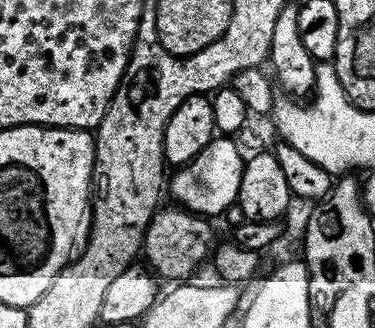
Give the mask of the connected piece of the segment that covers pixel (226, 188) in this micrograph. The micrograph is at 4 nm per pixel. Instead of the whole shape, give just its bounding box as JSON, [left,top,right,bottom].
[168,138,244,218]

